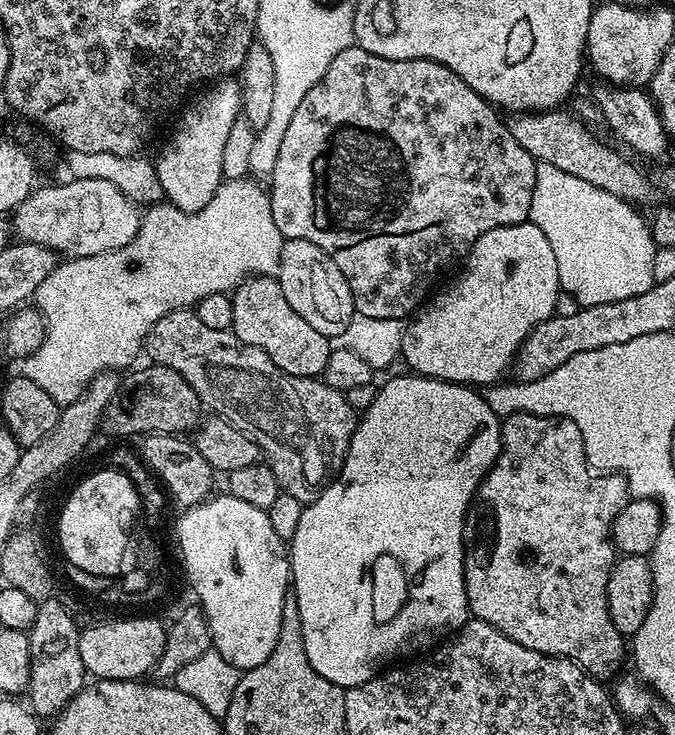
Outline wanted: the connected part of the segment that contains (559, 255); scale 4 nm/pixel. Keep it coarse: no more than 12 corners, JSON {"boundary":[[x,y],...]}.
{"boundary":[[537,171],[529,221],[579,307],[637,297],[658,245],[635,205]]}

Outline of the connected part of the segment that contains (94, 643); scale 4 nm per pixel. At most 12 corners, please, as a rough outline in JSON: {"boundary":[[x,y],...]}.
{"boundary":[[152,616],[92,624],[78,654],[96,680],[140,680],[164,650]]}

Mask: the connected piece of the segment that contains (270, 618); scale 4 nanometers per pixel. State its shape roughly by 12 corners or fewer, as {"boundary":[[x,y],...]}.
{"boundary":[[213,495],[176,540],[211,647],[262,666],[292,566],[265,509]]}

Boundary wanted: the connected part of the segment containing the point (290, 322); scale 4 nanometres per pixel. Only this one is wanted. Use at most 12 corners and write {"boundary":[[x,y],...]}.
{"boundary":[[275,276],[241,279],[231,331],[291,376],[323,373],[333,345]]}

